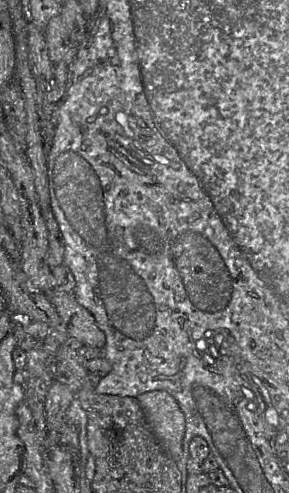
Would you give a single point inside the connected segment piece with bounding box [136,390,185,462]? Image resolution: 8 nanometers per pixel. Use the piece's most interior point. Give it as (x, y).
(162, 412)

